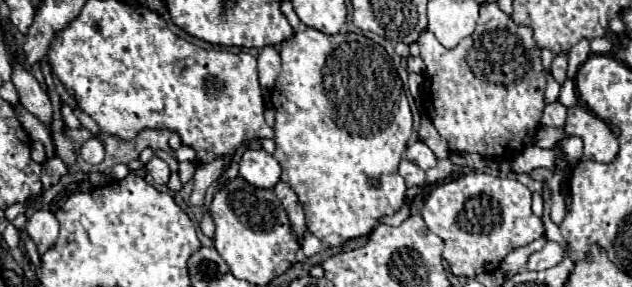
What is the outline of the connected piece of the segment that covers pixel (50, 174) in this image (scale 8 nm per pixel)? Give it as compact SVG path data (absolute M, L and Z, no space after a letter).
M55 155L55 157L51 157L47 163L43 163L43 173L41 173L41 181L43 181L43 189L47 189L47 187L51 187L53 183L57 183L59 181L59 177L61 175L65 175L69 169L67 169L67 165Z

